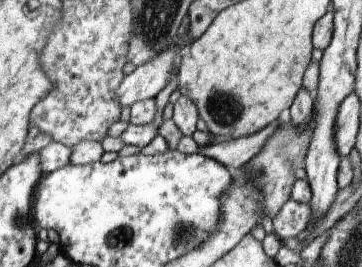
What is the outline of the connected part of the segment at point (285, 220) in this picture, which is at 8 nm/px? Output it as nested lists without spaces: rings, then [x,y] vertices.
[[[289,198],[272,219],[272,231],[284,243],[308,227],[312,209],[310,203],[299,203]]]

